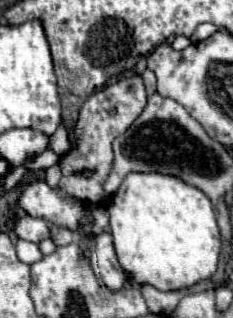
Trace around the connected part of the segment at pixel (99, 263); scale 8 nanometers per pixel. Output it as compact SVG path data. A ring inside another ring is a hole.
M103 232L97 238L93 238L89 252L91 252L91 266L97 278L111 290L119 290L123 282L127 280L127 276L125 276L125 270L121 270L117 262L111 234Z

